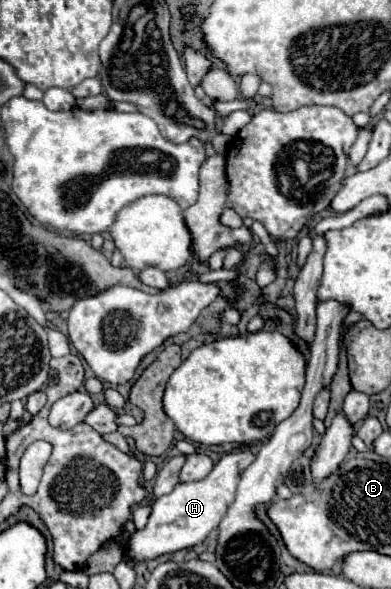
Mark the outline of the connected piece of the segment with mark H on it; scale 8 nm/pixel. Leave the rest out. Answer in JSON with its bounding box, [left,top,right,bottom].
[127,450,255,562]

